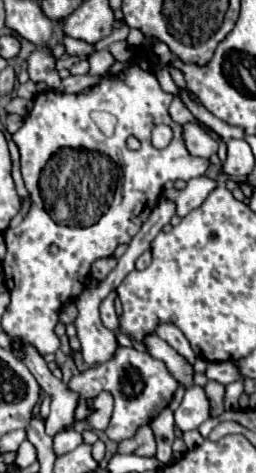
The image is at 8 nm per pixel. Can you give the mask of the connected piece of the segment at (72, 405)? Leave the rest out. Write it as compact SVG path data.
M26 350L24 364L38 380L40 388L50 396L50 416L46 418L46 432L54 436L60 428L66 428L74 420L74 410L80 404L80 394L72 392L62 380L52 376L44 358L36 350Z

